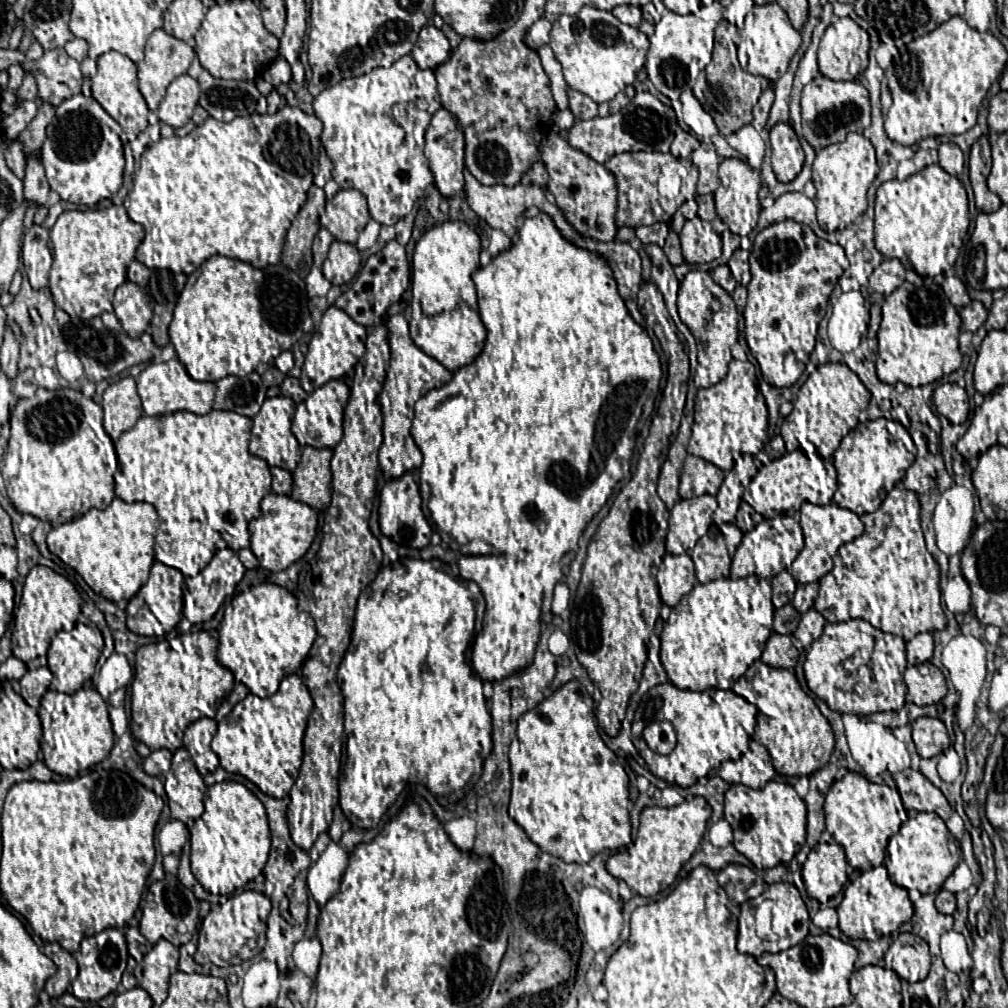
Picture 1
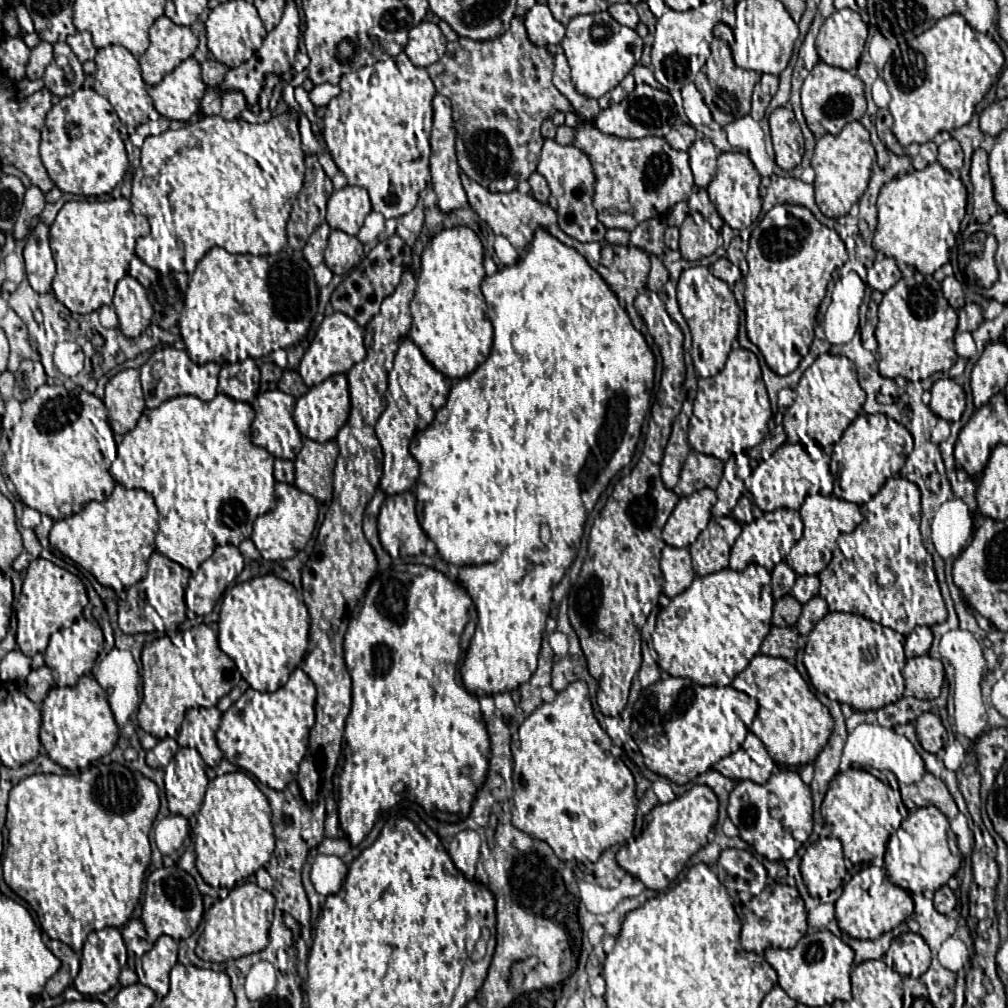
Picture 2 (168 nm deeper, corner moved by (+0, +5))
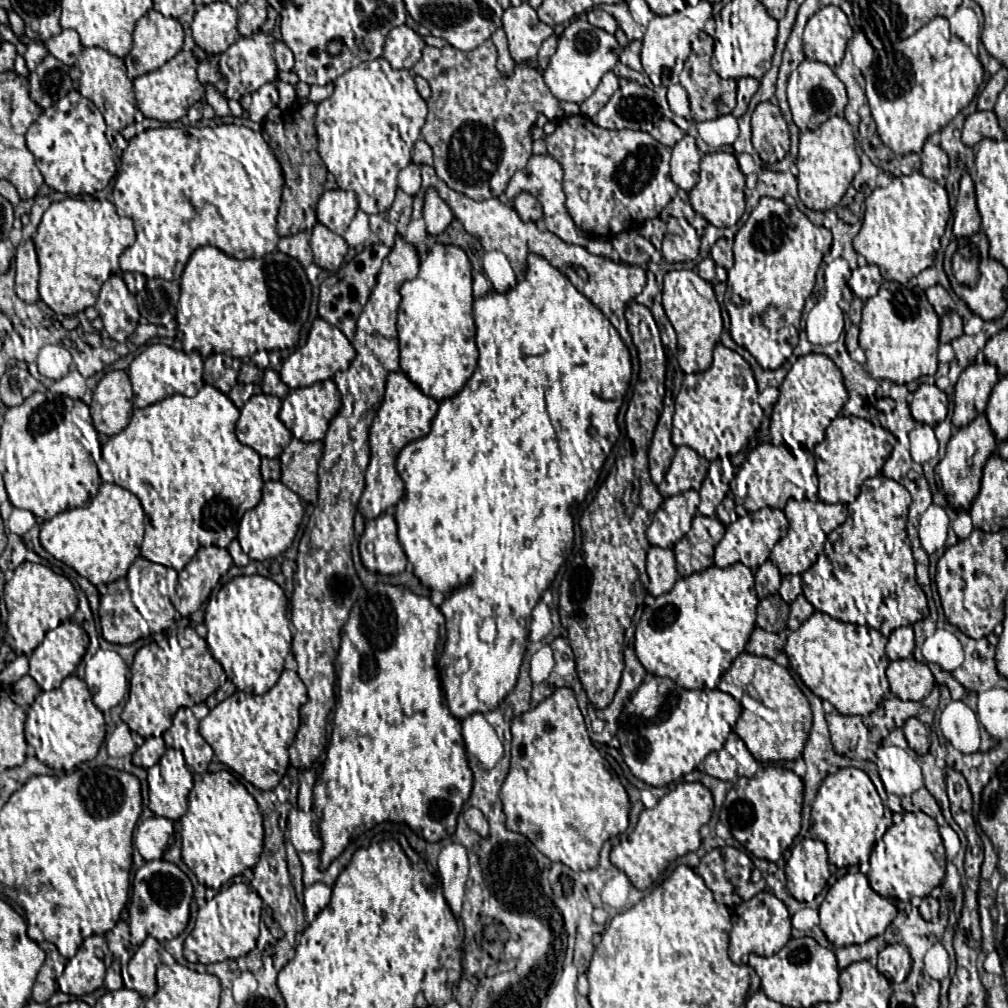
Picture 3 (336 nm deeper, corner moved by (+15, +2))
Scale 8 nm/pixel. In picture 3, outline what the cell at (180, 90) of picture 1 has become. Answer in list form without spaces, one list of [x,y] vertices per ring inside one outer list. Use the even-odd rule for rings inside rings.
[[[180,51],[176,57],[166,61],[160,69],[136,77],[134,79],[136,105],[144,113],[144,117],[158,119],[164,123],[182,119],[186,115],[188,107],[192,107],[196,101],[200,101],[204,97],[204,85],[196,77],[196,67],[198,67],[196,55],[192,51]]]

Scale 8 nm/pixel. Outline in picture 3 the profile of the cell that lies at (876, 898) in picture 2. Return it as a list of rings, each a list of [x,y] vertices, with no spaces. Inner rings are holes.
[[[862,873],[856,875],[844,875],[838,879],[826,899],[820,905],[820,929],[828,937],[828,941],[836,947],[848,947],[848,945],[860,945],[866,943],[886,931],[886,927],[896,917],[896,907],[882,895],[878,895],[870,883],[868,877]]]

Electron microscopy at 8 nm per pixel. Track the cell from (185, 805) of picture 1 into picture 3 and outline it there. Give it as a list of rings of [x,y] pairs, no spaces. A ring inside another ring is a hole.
[[[168,749],[164,753],[164,757],[154,767],[148,769],[148,807],[152,813],[156,813],[160,817],[178,821],[188,809],[188,793],[190,793],[190,789],[192,789],[192,773],[186,767],[182,751]]]

